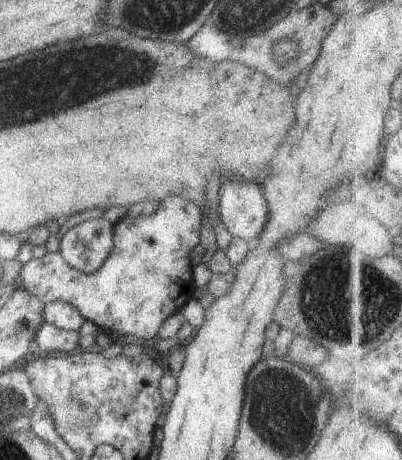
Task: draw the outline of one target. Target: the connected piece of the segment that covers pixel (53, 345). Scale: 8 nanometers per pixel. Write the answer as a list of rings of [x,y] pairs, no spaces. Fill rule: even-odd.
[[[44,322],[37,331],[35,341],[42,352],[49,355],[54,352],[74,353],[80,350],[80,334],[78,331],[64,331],[52,324]]]

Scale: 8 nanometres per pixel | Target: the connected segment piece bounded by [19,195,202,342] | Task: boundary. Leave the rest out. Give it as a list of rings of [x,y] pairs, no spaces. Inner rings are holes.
[[[169,195],[150,215],[124,217],[114,222],[114,249],[99,270],[84,273],[69,266],[58,252],[47,253],[43,258],[33,258],[23,266],[19,275],[20,286],[42,303],[63,301],[74,306],[99,330],[118,335],[130,335],[149,340],[158,338],[162,324],[186,302],[193,299],[197,290],[193,280],[190,253],[200,243],[202,212],[200,208],[181,195]]]

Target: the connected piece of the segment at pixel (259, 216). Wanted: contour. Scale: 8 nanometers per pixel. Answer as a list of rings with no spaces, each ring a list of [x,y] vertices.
[[[238,178],[222,180],[219,201],[221,224],[233,236],[253,243],[270,219],[262,184]]]

